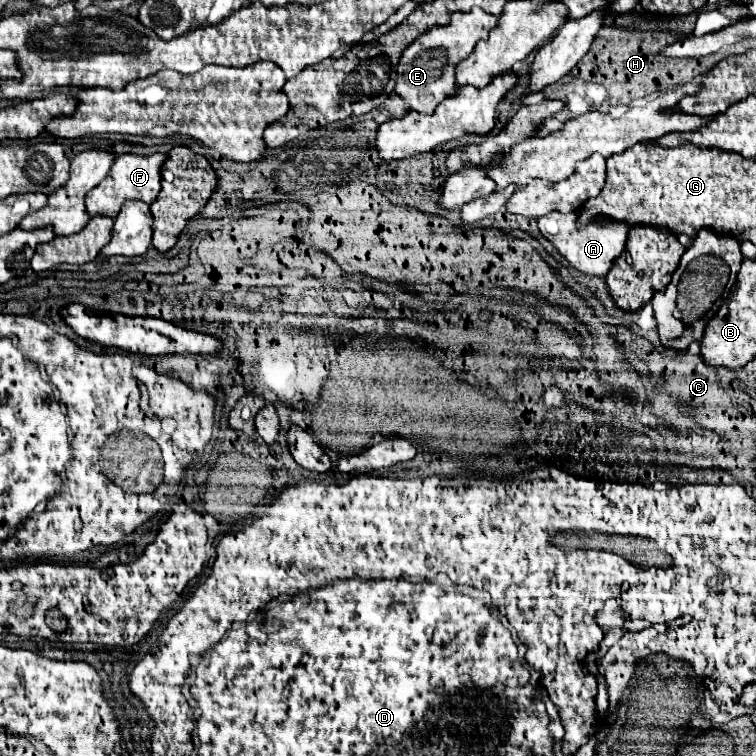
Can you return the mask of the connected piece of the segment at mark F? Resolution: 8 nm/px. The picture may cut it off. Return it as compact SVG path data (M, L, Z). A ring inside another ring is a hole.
M122 155L114 161L108 177L96 185L96 189L92 189L92 193L88 193L86 197L86 209L88 209L88 215L90 217L96 217L96 215L104 215L104 217L116 217L122 203L128 201L128 199L138 199L138 201L144 201L144 203L152 203L156 201L158 197L158 191L160 191L160 167L162 163L166 161L164 159L166 155L150 155L150 157L136 157L136 155Z

